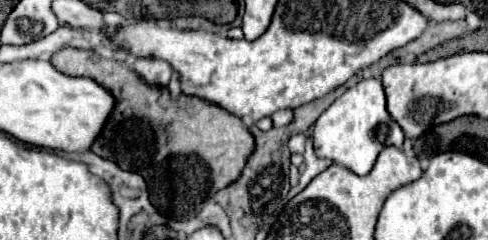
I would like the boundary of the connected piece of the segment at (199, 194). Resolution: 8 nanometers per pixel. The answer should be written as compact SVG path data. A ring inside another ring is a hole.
M69 46L53 54L53 66L69 76L89 76L97 80L101 86L109 88L117 98L121 98L117 112L113 112L113 120L109 120L109 128L105 128L105 132L97 138L91 150L107 160L113 160L123 170L139 172L147 182L153 206L167 218L175 220L195 218L209 196L217 194L219 190L239 180L247 160L255 152L255 136L243 124L241 118L197 96L179 94L177 98L171 98L167 86L147 84L135 70L131 70L121 60L107 60L97 56L95 52Z

